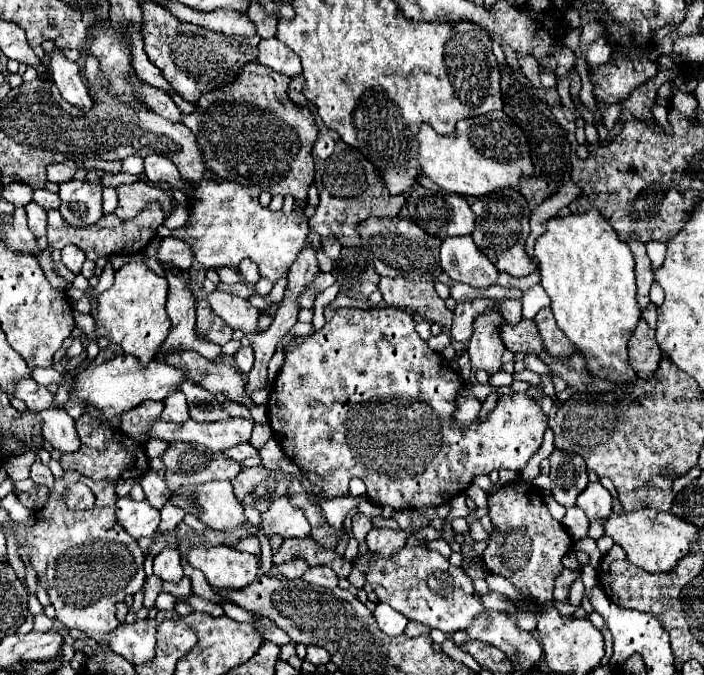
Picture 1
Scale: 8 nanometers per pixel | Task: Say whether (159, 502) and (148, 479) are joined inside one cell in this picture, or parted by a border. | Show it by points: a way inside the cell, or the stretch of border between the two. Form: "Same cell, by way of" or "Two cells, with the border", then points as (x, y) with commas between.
Same cell, by way of (150, 492)

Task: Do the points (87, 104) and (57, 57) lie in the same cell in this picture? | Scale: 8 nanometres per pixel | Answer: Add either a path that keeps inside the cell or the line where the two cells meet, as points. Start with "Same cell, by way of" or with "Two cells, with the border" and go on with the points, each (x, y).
Same cell, by way of (76, 94)

